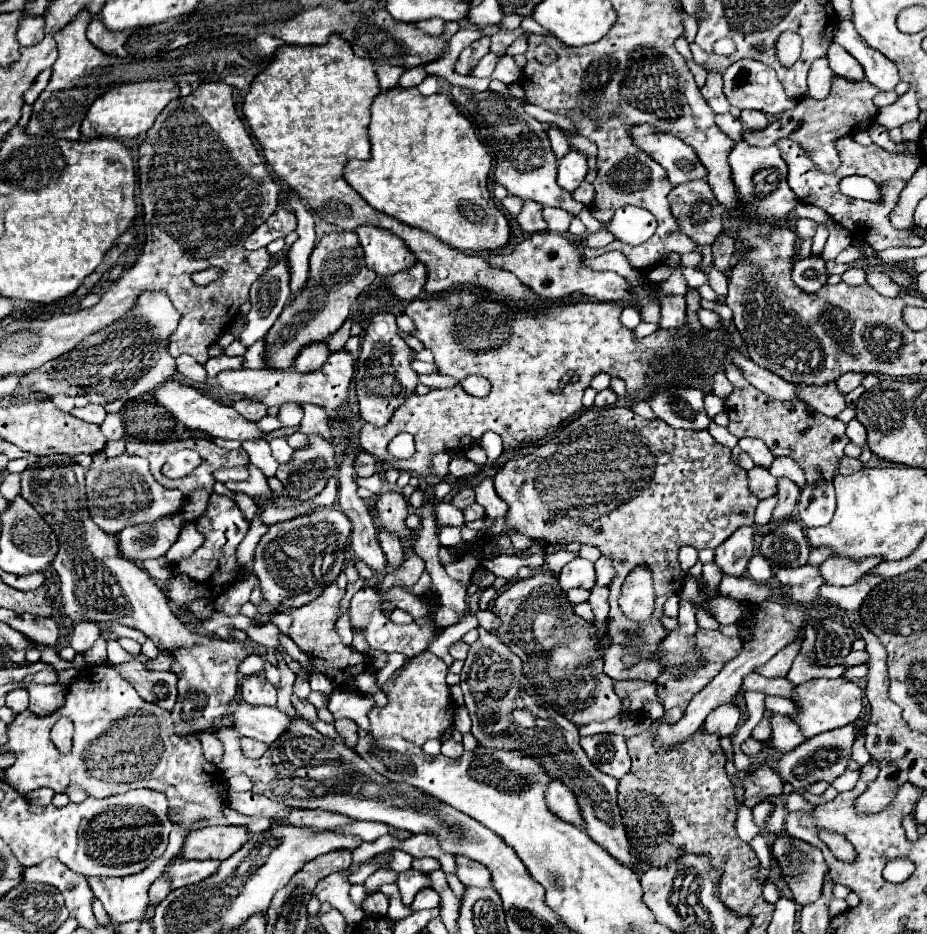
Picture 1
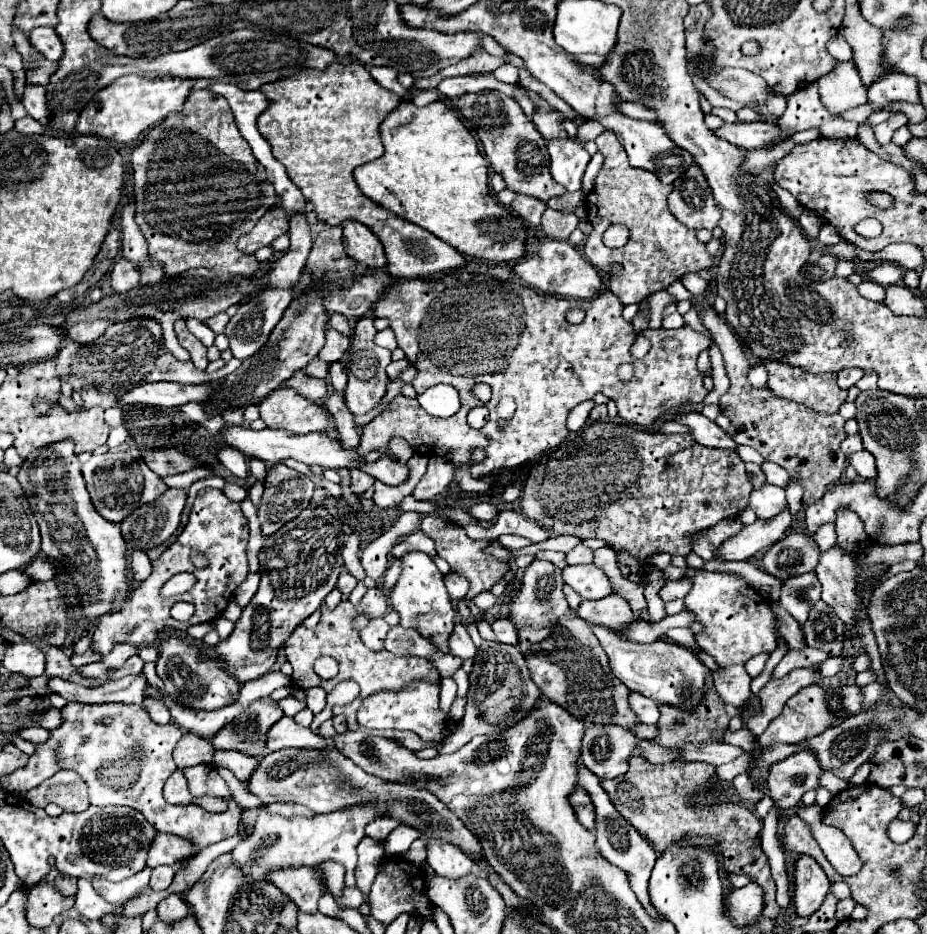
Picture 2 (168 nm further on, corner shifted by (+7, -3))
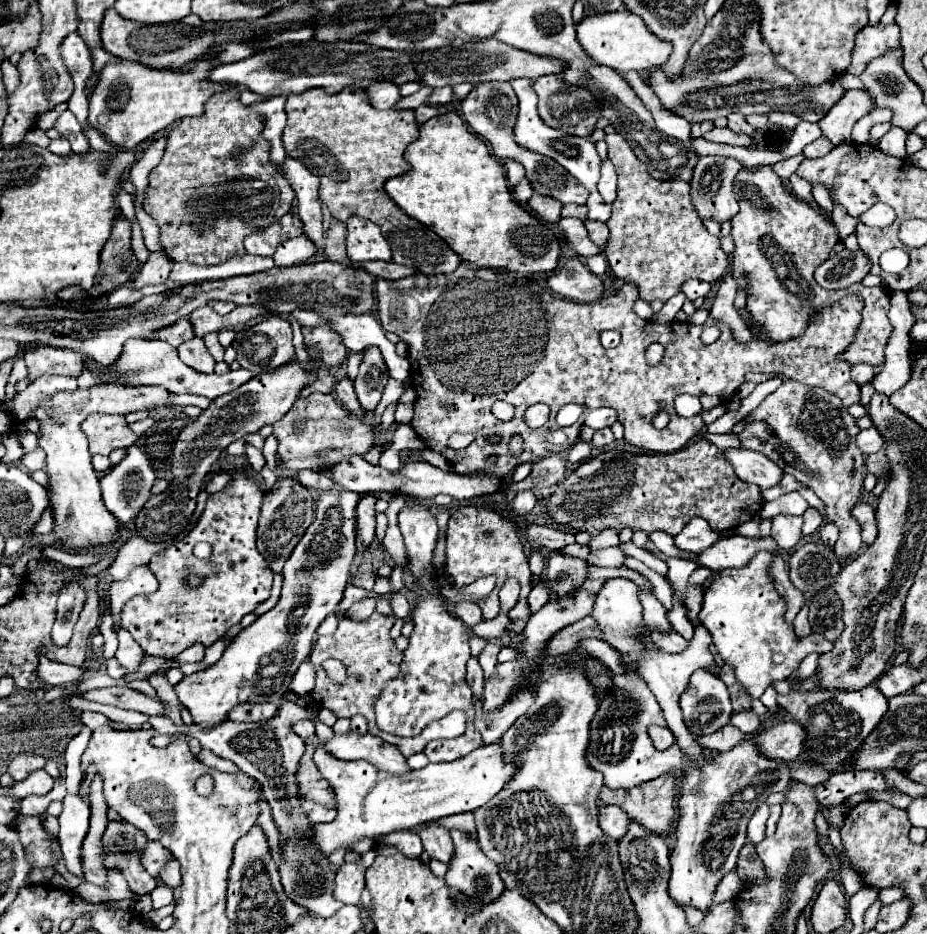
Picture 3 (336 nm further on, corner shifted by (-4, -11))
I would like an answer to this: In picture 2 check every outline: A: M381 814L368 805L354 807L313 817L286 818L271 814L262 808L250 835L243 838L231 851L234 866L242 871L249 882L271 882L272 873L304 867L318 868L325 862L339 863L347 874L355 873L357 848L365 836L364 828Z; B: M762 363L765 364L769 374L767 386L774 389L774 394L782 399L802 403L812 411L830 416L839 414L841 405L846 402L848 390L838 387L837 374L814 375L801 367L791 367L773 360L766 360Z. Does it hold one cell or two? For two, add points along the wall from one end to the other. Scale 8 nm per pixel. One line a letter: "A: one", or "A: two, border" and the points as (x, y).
A: one
B: one

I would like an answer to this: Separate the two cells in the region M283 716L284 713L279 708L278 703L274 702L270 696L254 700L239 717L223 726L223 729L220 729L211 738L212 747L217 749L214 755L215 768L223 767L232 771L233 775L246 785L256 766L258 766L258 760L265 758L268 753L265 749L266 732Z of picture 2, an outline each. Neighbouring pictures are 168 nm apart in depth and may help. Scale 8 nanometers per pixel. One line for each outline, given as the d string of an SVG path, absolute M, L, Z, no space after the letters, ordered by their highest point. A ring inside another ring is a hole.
M270 696L258 698L234 721L223 726L211 738L211 745L217 750L241 751L258 760L265 758L266 732L283 716L278 703Z
M217 750L214 761L215 768L223 767L232 771L233 775L245 785L258 766L258 759L255 756L243 754L243 752L237 750Z

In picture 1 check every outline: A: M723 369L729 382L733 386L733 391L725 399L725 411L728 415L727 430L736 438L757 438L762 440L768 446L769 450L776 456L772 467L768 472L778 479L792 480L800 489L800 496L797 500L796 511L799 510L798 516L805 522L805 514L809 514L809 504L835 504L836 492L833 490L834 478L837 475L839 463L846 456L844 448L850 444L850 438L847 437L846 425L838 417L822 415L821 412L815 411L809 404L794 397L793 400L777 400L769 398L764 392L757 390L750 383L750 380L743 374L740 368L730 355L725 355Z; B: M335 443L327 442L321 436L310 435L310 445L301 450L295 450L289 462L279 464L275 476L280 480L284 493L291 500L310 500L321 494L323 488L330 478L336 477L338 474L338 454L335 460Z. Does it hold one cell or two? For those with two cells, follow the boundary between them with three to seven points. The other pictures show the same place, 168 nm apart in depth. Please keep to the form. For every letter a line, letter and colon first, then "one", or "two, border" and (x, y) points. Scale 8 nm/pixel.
A: two, border (776, 457), (790, 456), (802, 467), (806, 482), (800, 489)
B: one

